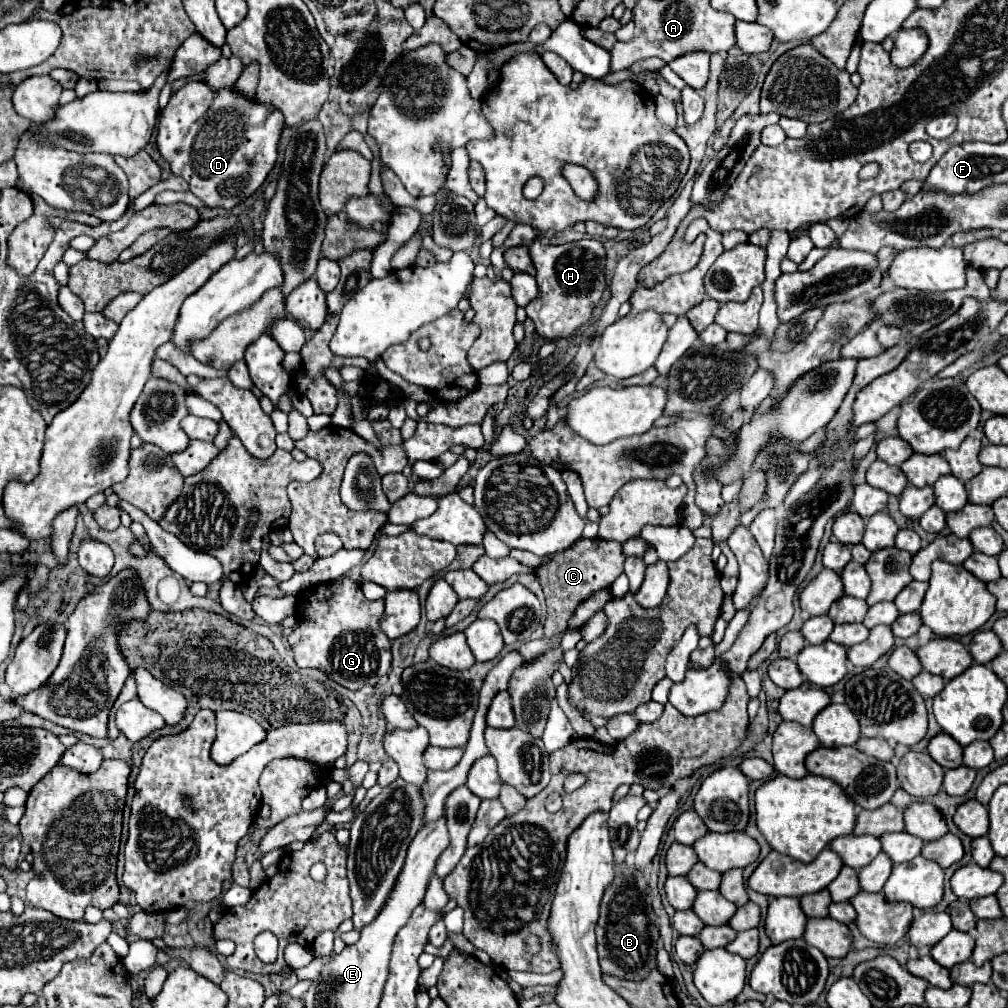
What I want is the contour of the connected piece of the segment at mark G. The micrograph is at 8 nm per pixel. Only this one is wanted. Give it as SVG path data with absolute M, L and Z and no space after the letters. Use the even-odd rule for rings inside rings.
M338 578L338 580L324 582L324 584L318 584L314 588L300 592L298 606L300 606L302 618L296 624L296 628L292 630L288 642L290 642L292 654L294 654L294 662L300 668L320 668L334 682L338 682L350 690L360 690L366 684L374 686L388 672L390 660L392 660L392 654L390 654L392 642L380 628L380 618L384 614L384 600L368 600L354 582L346 582L344 578ZM336 584L340 588L332 590Z

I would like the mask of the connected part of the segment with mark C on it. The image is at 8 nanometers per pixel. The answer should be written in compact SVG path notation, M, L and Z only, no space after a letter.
M580 540L572 548L554 554L552 560L542 564L538 568L538 580L546 596L546 622L544 622L544 638L550 638L554 634L560 634L568 628L568 618L572 616L574 608L594 594L596 590L612 586L612 582L622 574L622 564L624 564L624 554L622 546L606 540Z

